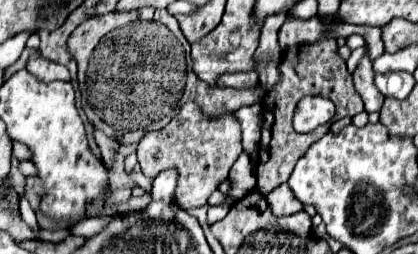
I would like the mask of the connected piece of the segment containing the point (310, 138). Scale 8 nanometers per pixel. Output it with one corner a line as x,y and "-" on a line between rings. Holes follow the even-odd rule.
322,39
314,45
302,45
302,47
292,47
284,53
282,57
282,79
266,93
264,97
264,121
262,121
262,139
260,139
260,157
256,163
256,179
258,179
258,189
260,193
272,191
276,185
282,185
288,181
296,161
308,151
312,143
316,143
324,133
328,133
330,123
320,125
316,131
310,133
298,133
292,127
292,117
298,101
306,95
320,95
326,99
332,99
336,105
336,115
334,119
342,117
354,117
356,113
364,111
364,101
356,93
352,75
346,69
346,61
336,53
336,39
-
342,81
350,81
350,97
348,97
348,85

